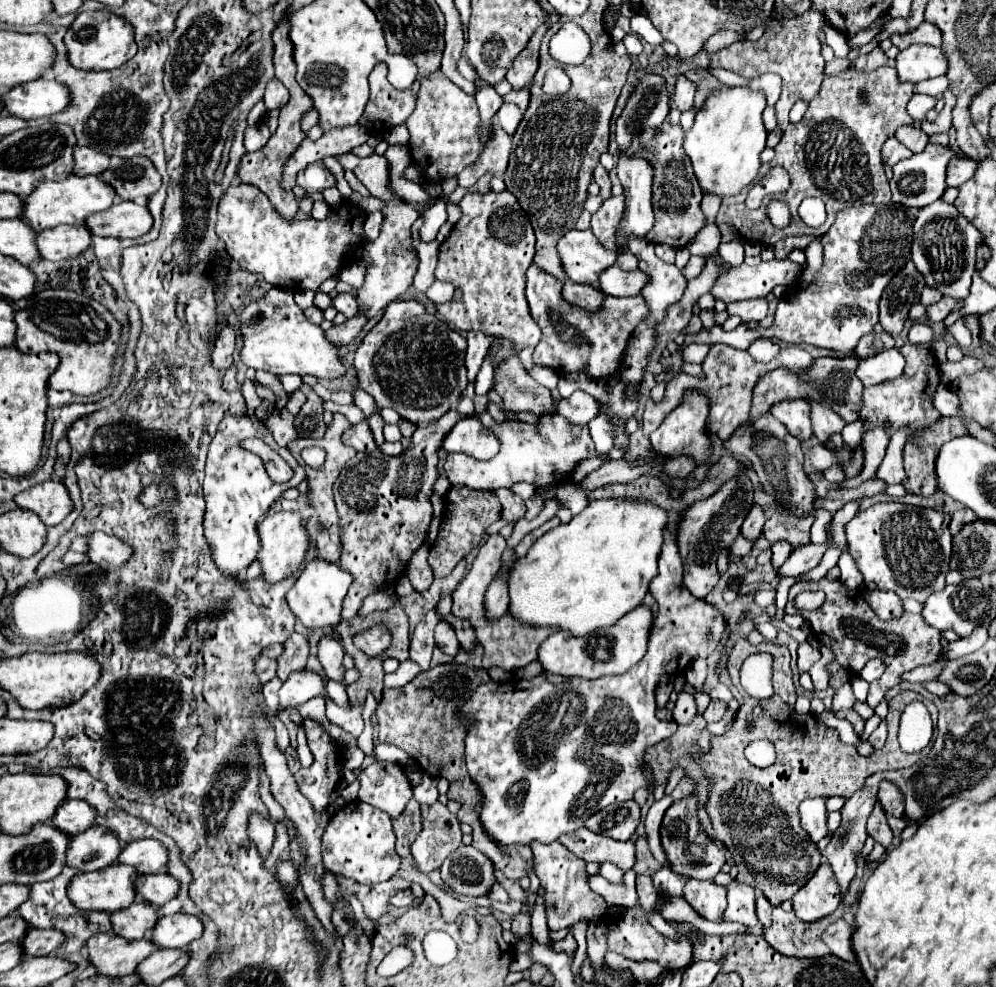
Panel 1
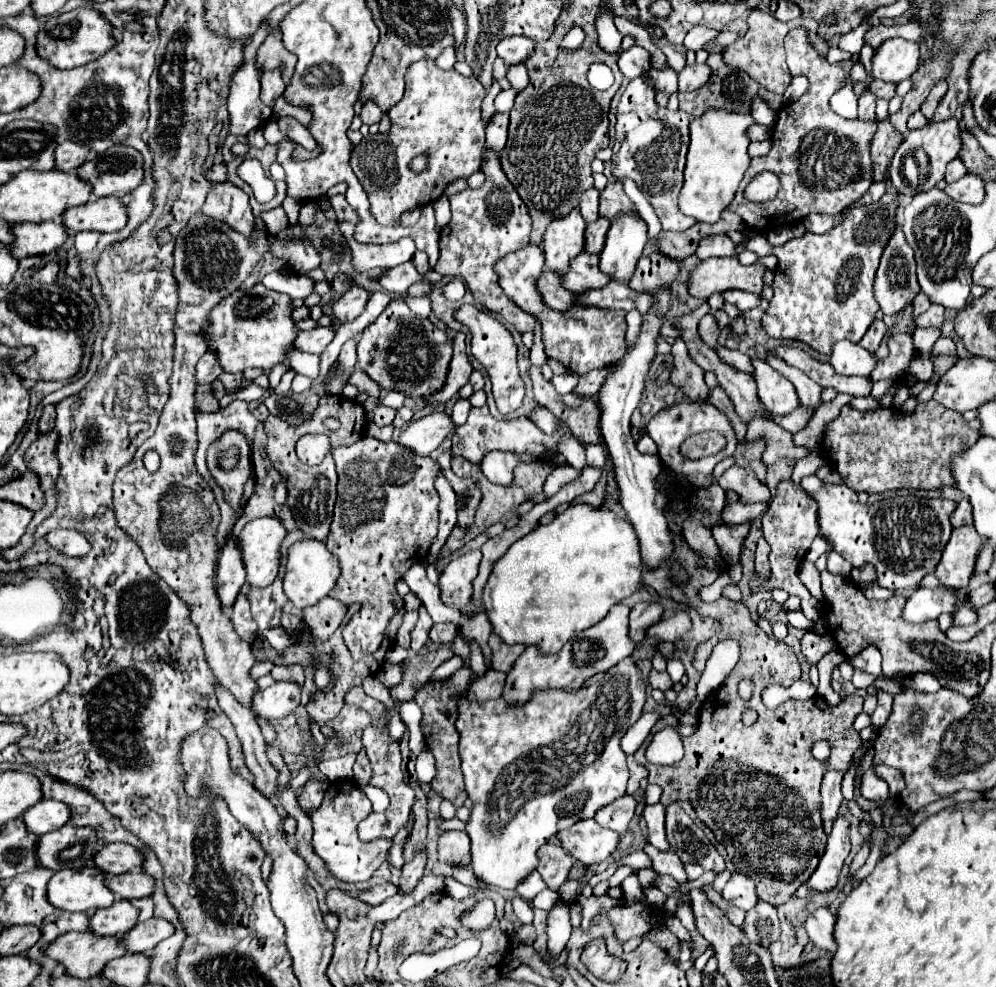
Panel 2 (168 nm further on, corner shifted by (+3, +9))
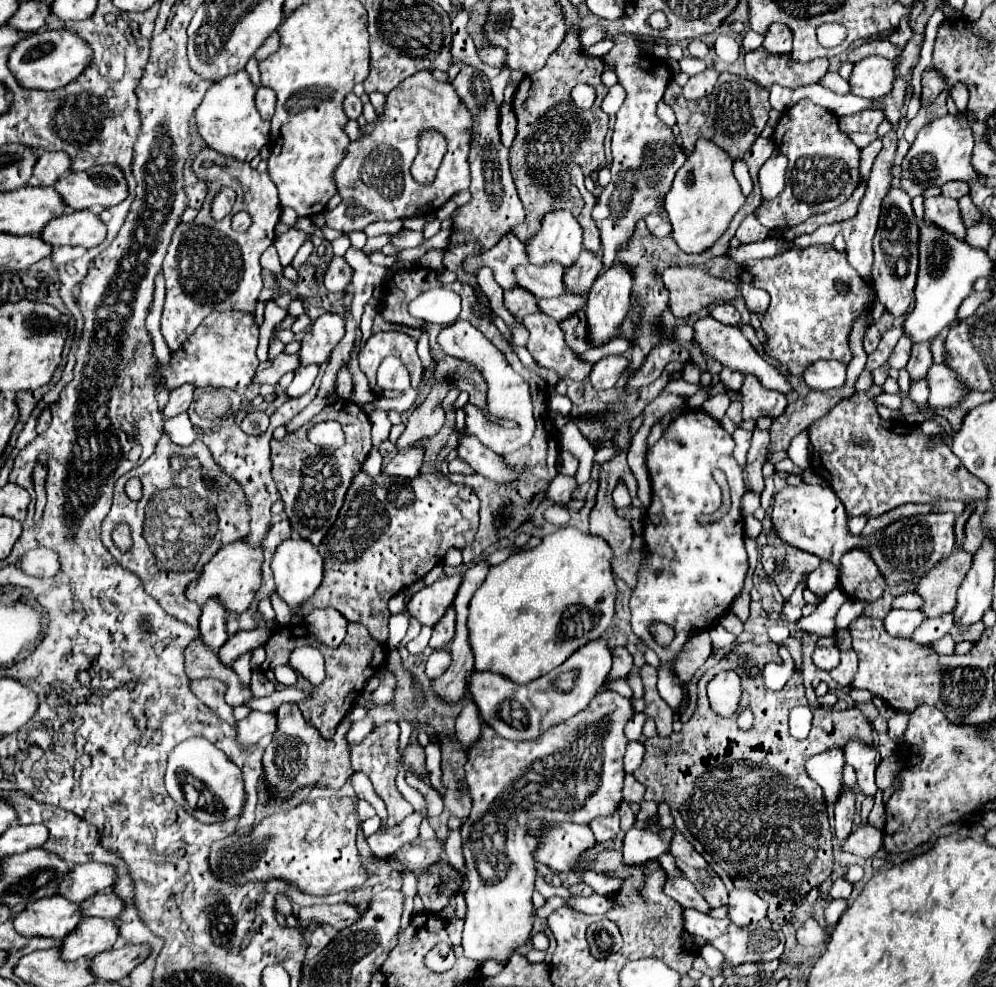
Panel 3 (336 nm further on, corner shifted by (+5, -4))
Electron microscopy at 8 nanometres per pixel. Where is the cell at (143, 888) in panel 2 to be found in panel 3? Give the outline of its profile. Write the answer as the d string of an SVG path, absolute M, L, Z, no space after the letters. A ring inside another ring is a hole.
M111 891L97 893L79 905L85 917L103 917L103 919L117 919L123 907L125 907L123 901L117 899Z

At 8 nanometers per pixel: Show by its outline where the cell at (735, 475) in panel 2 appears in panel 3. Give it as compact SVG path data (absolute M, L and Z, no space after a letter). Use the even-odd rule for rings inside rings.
M755 429L753 431L753 441L751 441L751 449L749 449L749 455L747 455L747 481L749 481L751 489L757 491L757 493L763 491L761 467L763 467L765 457L767 457L769 443L771 443L769 429L765 429L765 431Z

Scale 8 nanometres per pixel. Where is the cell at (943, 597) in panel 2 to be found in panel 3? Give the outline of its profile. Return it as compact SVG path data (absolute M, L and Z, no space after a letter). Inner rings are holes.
M889 611L889 615L883 619L885 631L893 637L911 637L911 633L919 627L923 621L923 615L919 611Z

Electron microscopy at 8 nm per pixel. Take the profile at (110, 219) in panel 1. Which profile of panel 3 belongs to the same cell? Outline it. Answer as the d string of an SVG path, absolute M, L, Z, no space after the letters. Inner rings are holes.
M75 211L65 217L55 217L41 231L41 239L53 247L79 245L85 249L97 247L105 239L105 225L95 213Z

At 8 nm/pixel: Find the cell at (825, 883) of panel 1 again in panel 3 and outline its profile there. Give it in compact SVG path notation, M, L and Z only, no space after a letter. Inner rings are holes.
M843 787L841 797L835 801L835 835L839 841L845 841L853 831L855 817L855 791L851 787Z

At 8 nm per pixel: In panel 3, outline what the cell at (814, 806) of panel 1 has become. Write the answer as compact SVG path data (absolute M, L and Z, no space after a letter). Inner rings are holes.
M831 747L825 753L811 757L805 767L809 777L823 787L825 803L835 803L843 787L843 767L845 767L843 749Z

